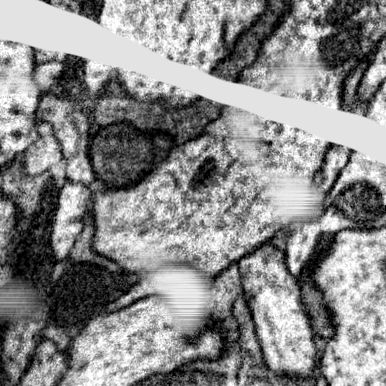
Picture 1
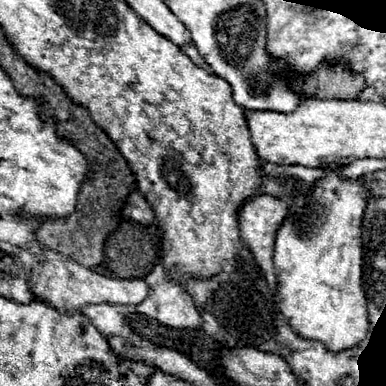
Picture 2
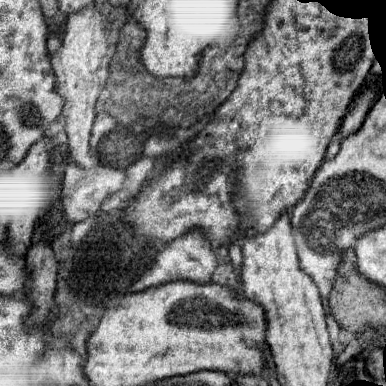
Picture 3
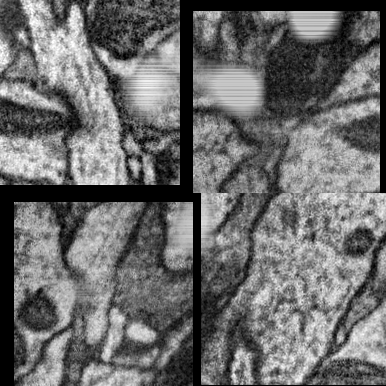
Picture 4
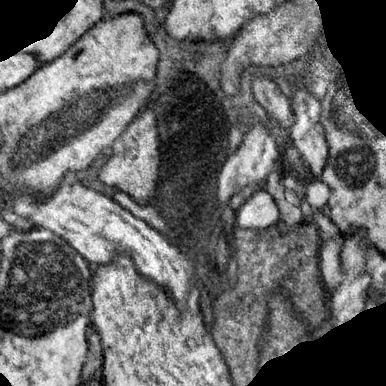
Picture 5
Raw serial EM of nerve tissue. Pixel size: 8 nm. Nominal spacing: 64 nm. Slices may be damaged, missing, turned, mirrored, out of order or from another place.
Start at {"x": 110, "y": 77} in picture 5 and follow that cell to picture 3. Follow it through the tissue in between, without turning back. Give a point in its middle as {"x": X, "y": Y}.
{"x": 181, "y": 327}

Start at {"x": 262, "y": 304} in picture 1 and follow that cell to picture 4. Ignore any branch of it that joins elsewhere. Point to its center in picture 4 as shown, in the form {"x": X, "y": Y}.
{"x": 65, "y": 64}

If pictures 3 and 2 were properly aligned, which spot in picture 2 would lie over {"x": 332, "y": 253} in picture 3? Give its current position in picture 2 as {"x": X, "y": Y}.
{"x": 286, "y": 74}

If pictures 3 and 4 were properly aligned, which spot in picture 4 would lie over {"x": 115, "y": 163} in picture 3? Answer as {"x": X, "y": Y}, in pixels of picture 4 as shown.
{"x": 128, "y": 364}

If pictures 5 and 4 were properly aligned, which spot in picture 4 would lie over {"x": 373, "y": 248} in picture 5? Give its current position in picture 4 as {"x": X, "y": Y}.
{"x": 72, "y": 235}

